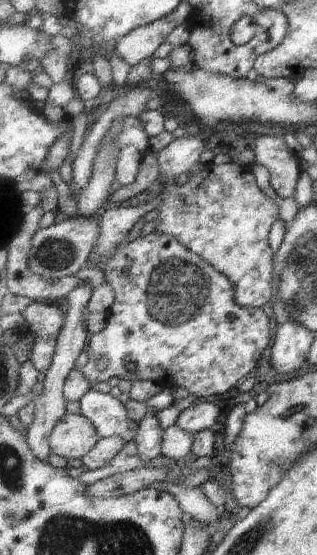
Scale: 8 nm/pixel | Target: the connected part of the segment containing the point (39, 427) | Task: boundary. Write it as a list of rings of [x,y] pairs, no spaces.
[[[83,280],[82,284],[74,288],[67,297],[65,317],[66,322],[62,328],[61,334],[58,336],[56,351],[52,365],[48,368],[43,376],[43,392],[40,396],[33,398],[36,404],[35,420],[26,435],[28,443],[41,460],[49,460],[49,454],[52,452],[50,445],[50,436],[53,429],[58,425],[58,422],[68,413],[67,403],[64,393],[65,383],[68,381],[71,371],[75,368],[77,358],[81,356],[81,352],[87,351],[86,346],[90,340],[87,322],[87,304],[91,300],[94,293],[94,288],[89,285],[87,280]]]

